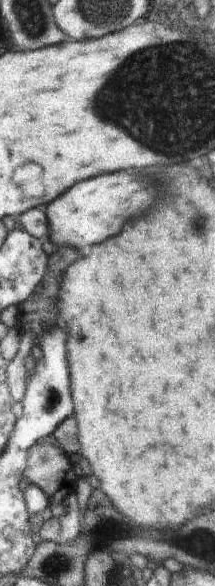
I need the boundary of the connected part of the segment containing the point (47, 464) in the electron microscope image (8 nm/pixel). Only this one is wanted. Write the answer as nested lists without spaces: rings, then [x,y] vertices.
[[[44,440],[38,441],[29,452],[26,481],[30,485],[38,485],[48,497],[49,504],[55,506],[65,502],[75,489],[78,477],[73,467],[61,447]]]

